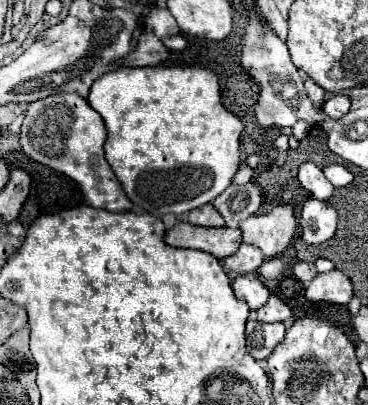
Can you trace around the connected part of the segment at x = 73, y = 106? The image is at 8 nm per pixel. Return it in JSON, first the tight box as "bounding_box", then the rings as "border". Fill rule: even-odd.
{"bounding_box":[20,94,132,212],"border":[[[54,94],[28,104],[26,118],[22,122],[20,144],[30,160],[74,180],[86,204],[94,208],[106,208],[110,212],[126,212],[132,210],[132,202],[124,194],[120,180],[114,176],[104,158],[106,136],[108,130],[102,116],[84,98],[78,98],[76,94]]]}

